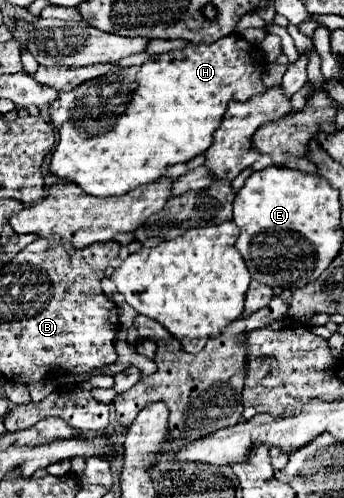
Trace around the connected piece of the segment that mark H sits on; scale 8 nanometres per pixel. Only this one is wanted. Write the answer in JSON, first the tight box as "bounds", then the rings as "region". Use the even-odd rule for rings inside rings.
{"bounds":[50,36,266,196],"region":[[[226,36],[226,38],[222,38],[218,42],[212,42],[212,44],[188,44],[182,50],[160,54],[154,60],[142,64],[142,66],[124,68],[124,72],[120,72],[120,74],[106,74],[106,76],[88,80],[82,86],[70,90],[70,92],[62,92],[58,96],[58,100],[50,106],[52,122],[54,122],[54,126],[58,126],[58,134],[60,134],[60,142],[58,142],[58,146],[56,146],[54,154],[52,154],[52,160],[50,160],[50,172],[56,178],[70,180],[70,182],[78,184],[86,194],[92,194],[92,196],[122,196],[122,194],[126,194],[126,192],[130,192],[130,190],[134,190],[134,188],[138,188],[142,184],[150,184],[150,182],[160,180],[170,166],[178,164],[178,162],[188,162],[194,156],[206,152],[210,148],[214,130],[222,122],[222,114],[226,112],[228,102],[230,100],[246,102],[250,96],[262,94],[264,90],[266,88],[262,84],[262,68],[260,68],[260,64],[252,56],[252,44],[248,44],[242,36]]]}

